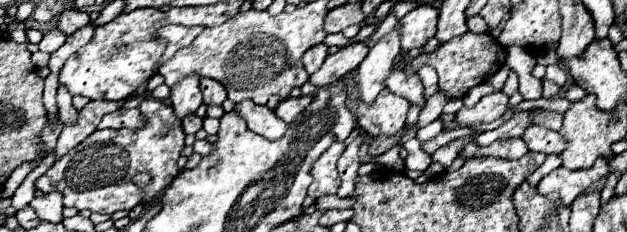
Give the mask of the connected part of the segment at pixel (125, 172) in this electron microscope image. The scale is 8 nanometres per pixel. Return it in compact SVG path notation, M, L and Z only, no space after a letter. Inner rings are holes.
M146 97L138 105L146 117L142 129L104 129L88 135L80 145L58 159L38 181L36 189L50 193L54 189L64 193L64 207L76 207L78 211L90 209L92 213L116 213L120 209L134 209L140 203L152 203L174 177L180 173L178 159L184 149L184 131L174 115L174 109L154 97ZM148 173L152 179L148 185L138 187L132 177Z

